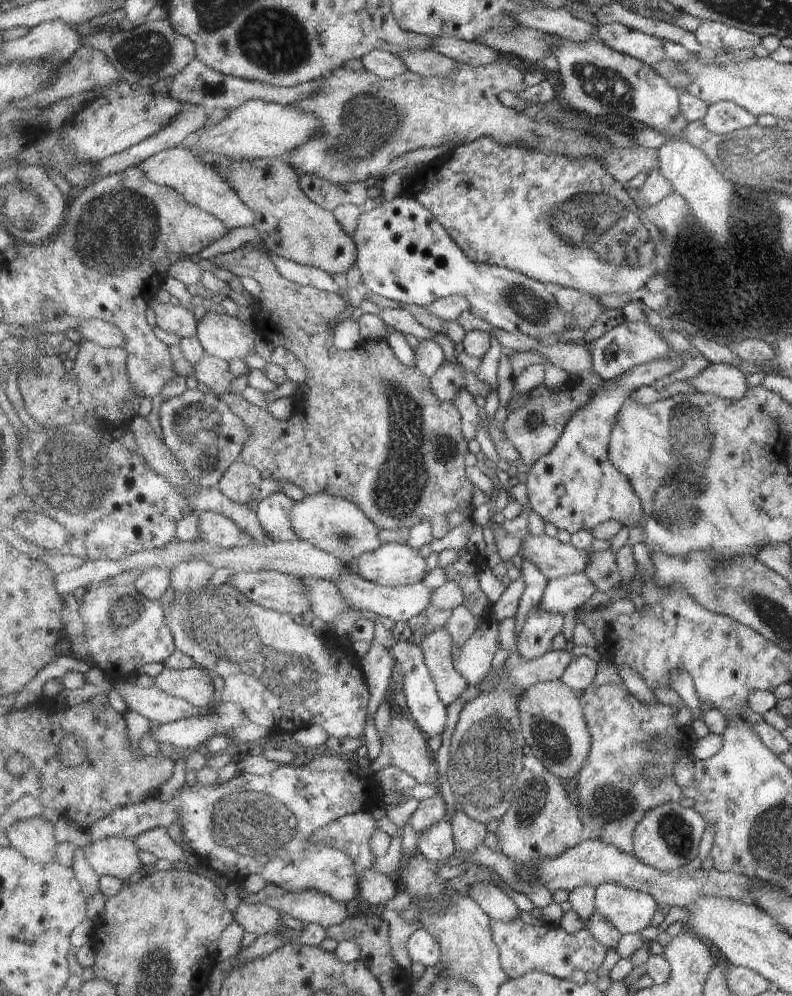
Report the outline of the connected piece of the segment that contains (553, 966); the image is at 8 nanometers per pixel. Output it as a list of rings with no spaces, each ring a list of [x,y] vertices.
[[[522,918],[510,922],[492,919],[491,925],[501,950],[503,967],[511,979],[519,979],[536,971],[568,980],[572,980],[576,970],[600,972],[610,949],[596,939],[588,928],[571,934],[559,924],[542,922],[533,925]]]

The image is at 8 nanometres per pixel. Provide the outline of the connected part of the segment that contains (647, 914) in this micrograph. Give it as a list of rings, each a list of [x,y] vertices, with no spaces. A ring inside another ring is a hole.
[[[607,882],[597,888],[596,904],[596,910],[627,936],[640,933],[652,924],[659,900],[646,891]]]

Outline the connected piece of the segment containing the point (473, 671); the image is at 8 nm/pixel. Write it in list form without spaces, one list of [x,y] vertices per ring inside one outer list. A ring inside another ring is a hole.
[[[499,619],[482,623],[474,636],[462,646],[454,645],[453,661],[456,670],[463,674],[470,684],[480,684],[494,668],[496,654],[503,648],[500,641]]]

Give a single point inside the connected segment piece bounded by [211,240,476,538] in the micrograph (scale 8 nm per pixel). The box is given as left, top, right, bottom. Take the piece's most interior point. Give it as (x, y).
(372, 431)

